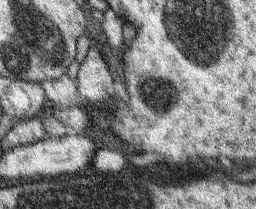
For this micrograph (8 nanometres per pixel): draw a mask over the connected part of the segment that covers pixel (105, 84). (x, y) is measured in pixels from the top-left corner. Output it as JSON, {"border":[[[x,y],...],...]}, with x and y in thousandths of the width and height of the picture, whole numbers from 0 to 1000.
{"border":[[[352,225],[305,321],[289,402],[297,445],[332,493],[387,493],[445,469],[441,383],[383,225]]]}

